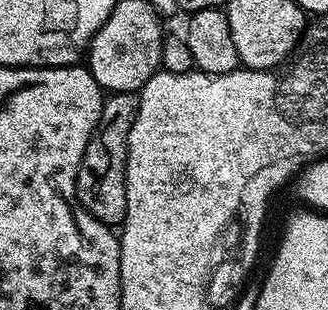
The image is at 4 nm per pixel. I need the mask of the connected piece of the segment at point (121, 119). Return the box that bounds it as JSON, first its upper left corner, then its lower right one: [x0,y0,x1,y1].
[77,92,139,225]

